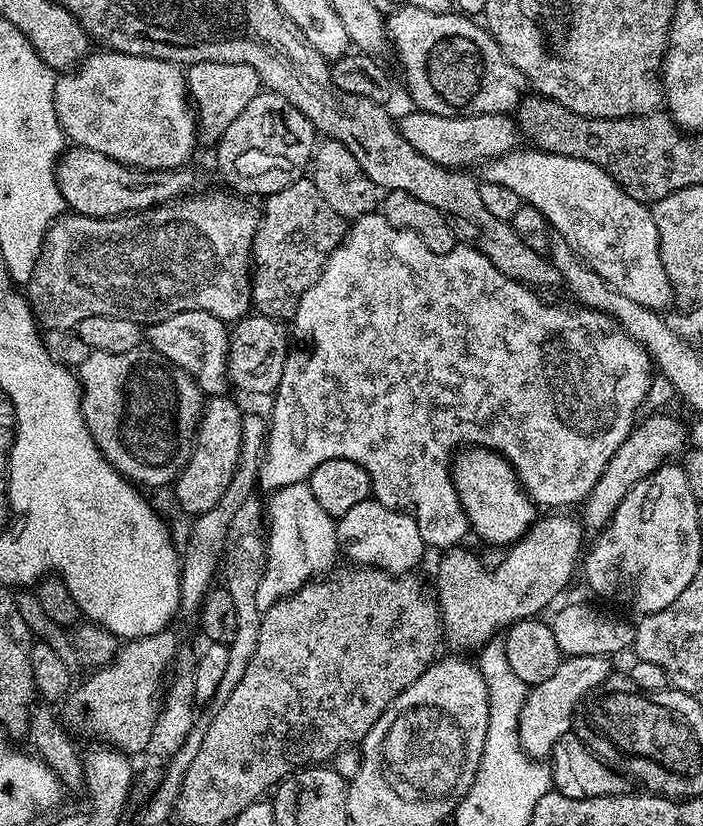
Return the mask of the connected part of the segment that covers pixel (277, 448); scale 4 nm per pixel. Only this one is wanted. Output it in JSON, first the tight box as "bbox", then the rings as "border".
{"bbox":[258,210,654,550],"border":[[[373,210],[364,216],[359,216],[356,220],[351,221],[350,227],[344,233],[344,239],[340,241],[324,264],[322,274],[314,282],[314,286],[310,286],[310,290],[306,290],[306,294],[302,294],[302,298],[296,307],[296,315],[290,320],[290,347],[285,366],[282,371],[282,378],[278,384],[272,401],[272,417],[268,420],[268,445],[264,448],[264,461],[258,464],[258,484],[267,490],[275,490],[285,488],[291,484],[303,484],[311,476],[312,471],[318,466],[322,466],[322,462],[327,460],[352,460],[358,466],[362,466],[366,470],[366,474],[372,483],[372,496],[378,502],[382,502],[382,506],[387,508],[396,508],[400,512],[406,512],[414,518],[414,522],[418,526],[418,534],[422,534],[425,545],[429,549],[440,548],[439,550],[447,550],[455,548],[461,543],[460,540],[464,535],[469,535],[470,525],[468,515],[462,510],[460,500],[456,496],[456,491],[452,485],[452,461],[454,453],[463,449],[465,446],[479,446],[481,448],[489,448],[490,451],[496,452],[500,456],[505,456],[508,463],[512,465],[512,469],[516,472],[516,479],[520,481],[525,492],[528,493],[532,503],[537,506],[543,506],[548,510],[562,510],[566,504],[574,504],[583,502],[588,499],[588,495],[594,490],[594,486],[602,478],[602,474],[606,470],[606,466],[610,462],[610,458],[614,458],[614,454],[618,450],[618,446],[622,446],[622,442],[626,442],[626,438],[632,433],[634,425],[637,423],[636,411],[644,404],[644,399],[648,396],[648,391],[652,388],[652,372],[654,376],[654,365],[652,357],[648,351],[641,346],[632,336],[628,335],[611,316],[607,316],[604,312],[597,312],[593,308],[583,306],[571,306],[567,308],[564,304],[547,304],[543,300],[539,291],[533,290],[526,284],[520,284],[517,280],[511,280],[506,274],[502,274],[502,270],[498,270],[494,266],[494,262],[490,262],[490,258],[483,256],[478,250],[467,246],[457,246],[451,248],[446,254],[434,254],[434,250],[430,250],[430,246],[426,246],[426,242],[422,242],[422,238],[418,238],[418,234],[414,234],[410,230],[402,230],[398,226],[390,226],[390,222],[386,222],[386,218],[379,211]]]}

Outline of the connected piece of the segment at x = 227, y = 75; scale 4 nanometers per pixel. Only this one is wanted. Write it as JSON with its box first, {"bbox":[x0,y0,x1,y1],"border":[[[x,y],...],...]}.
{"bbox":[186,62,262,145],"border":[[[198,62],[186,68],[188,81],[188,99],[196,113],[196,130],[201,145],[219,144],[222,134],[226,134],[230,122],[254,102],[254,98],[262,85],[258,78],[258,70],[254,66],[246,66],[242,62]]]}

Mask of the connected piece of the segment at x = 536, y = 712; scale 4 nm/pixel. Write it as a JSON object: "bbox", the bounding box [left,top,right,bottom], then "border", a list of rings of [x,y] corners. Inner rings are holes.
{"bbox":[520,656,614,758],"border":[[[569,656],[561,659],[558,670],[554,670],[554,675],[551,678],[546,678],[546,682],[531,685],[520,715],[520,744],[529,756],[533,758],[551,757],[553,746],[573,731],[574,719],[572,720],[572,715],[575,712],[577,715],[578,705],[581,701],[593,690],[599,688],[605,678],[613,675],[614,668],[608,664],[610,664],[610,660],[607,656]]]}

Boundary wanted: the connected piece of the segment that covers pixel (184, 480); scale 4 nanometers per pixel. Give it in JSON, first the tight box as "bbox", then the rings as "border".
{"bbox":[174,394,244,518],"border":[[[228,394],[207,397],[188,465],[180,471],[180,477],[174,481],[176,500],[180,503],[181,510],[189,512],[189,517],[192,518],[210,510],[222,498],[222,494],[226,494],[236,473],[236,467],[242,459],[240,447],[244,444],[244,416],[230,397]]]}

